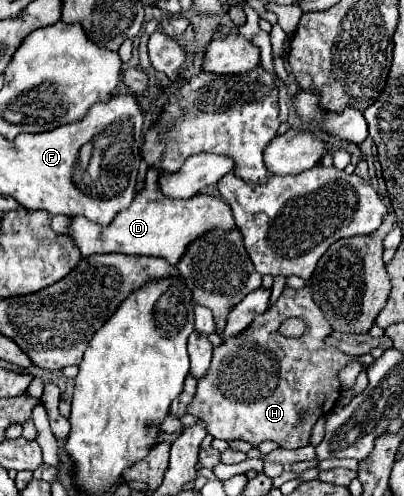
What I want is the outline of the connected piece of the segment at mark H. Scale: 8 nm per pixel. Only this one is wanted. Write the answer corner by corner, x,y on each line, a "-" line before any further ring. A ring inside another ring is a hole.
285,286
279,300
261,316
257,316
249,328
241,334
223,340
213,348
213,360
207,374
199,380
193,402
187,406
187,414
197,416
205,422
207,432
213,438
221,440
245,440
253,446
259,446
263,440
273,440
281,448
301,448
307,446
313,424
321,414
333,410
335,400
339,398
339,370
353,358
337,352
337,348
325,344
325,336
331,334
329,322
321,316
321,310
311,298
307,286
293,290
-
287,318
301,318
307,324
307,330
301,338
285,338
277,332
279,324

